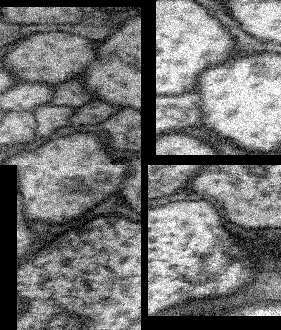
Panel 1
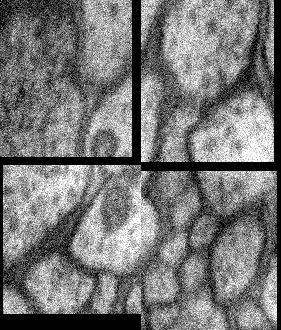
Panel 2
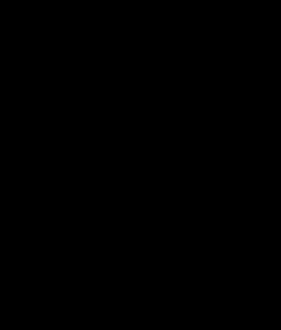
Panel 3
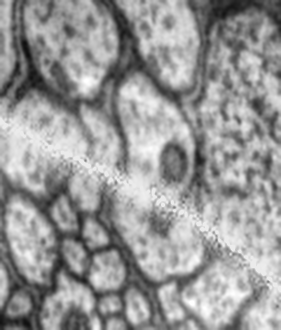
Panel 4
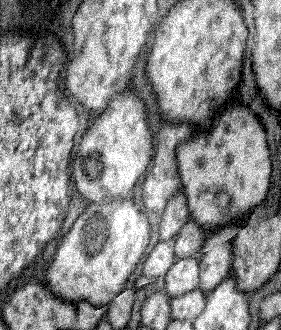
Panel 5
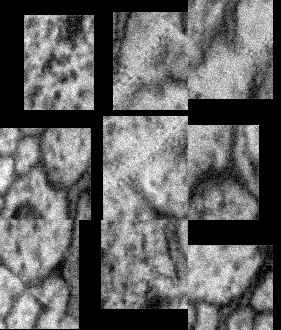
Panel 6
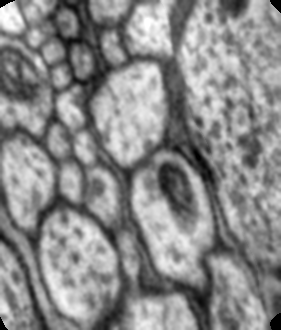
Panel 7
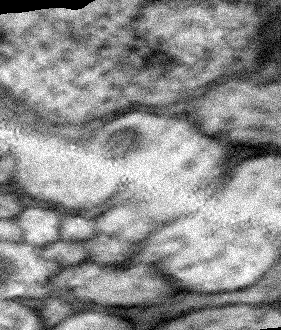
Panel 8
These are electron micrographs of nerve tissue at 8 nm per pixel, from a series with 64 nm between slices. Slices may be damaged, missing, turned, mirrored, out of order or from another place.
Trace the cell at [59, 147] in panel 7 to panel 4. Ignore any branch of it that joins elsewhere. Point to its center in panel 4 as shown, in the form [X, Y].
[72, 256]

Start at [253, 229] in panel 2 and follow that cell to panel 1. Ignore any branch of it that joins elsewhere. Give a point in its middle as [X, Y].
[53, 56]

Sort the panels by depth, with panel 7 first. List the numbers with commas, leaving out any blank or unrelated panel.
7, 6, 8, 4, 2, 5, 1

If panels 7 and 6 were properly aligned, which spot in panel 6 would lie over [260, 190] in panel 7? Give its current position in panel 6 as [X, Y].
[160, 280]

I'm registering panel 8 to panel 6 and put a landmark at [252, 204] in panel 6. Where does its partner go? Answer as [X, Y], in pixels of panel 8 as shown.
[266, 278]

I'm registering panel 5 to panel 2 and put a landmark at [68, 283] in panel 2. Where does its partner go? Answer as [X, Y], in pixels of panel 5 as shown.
[48, 308]

